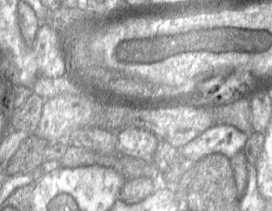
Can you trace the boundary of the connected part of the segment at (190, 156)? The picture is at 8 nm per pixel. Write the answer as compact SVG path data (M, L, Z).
M215 124L177 149L181 158L189 165L212 153L221 153L231 159L242 151L247 139L248 135L234 126Z

